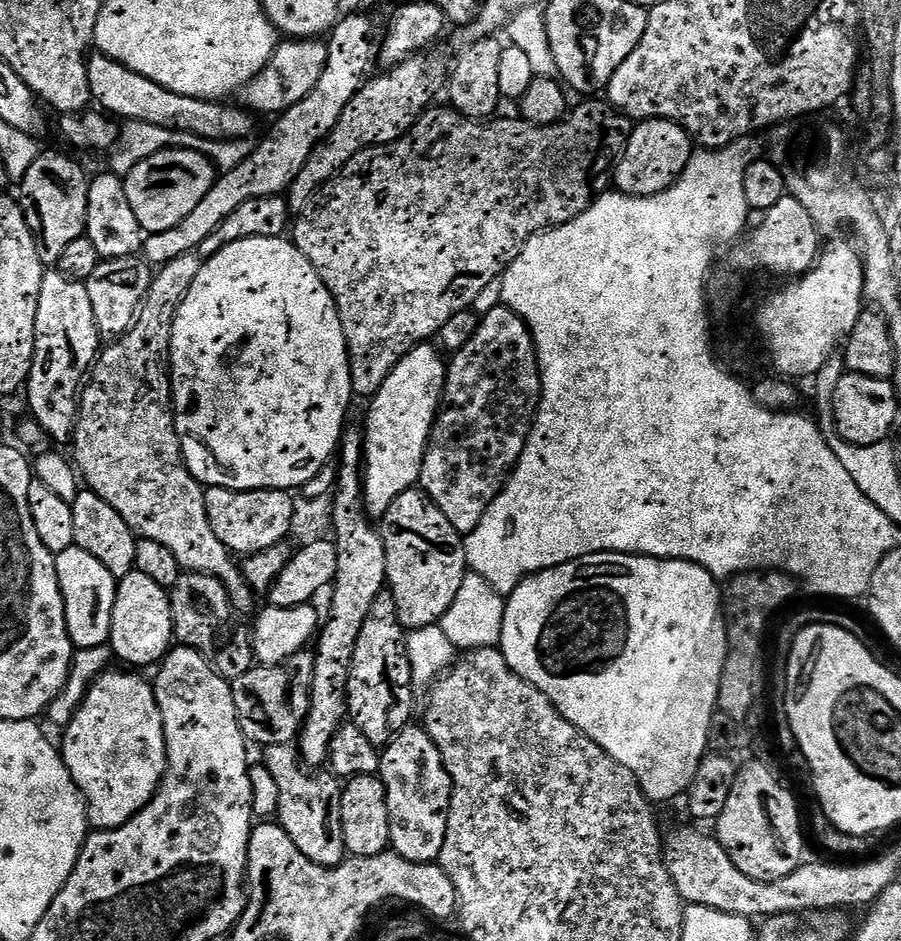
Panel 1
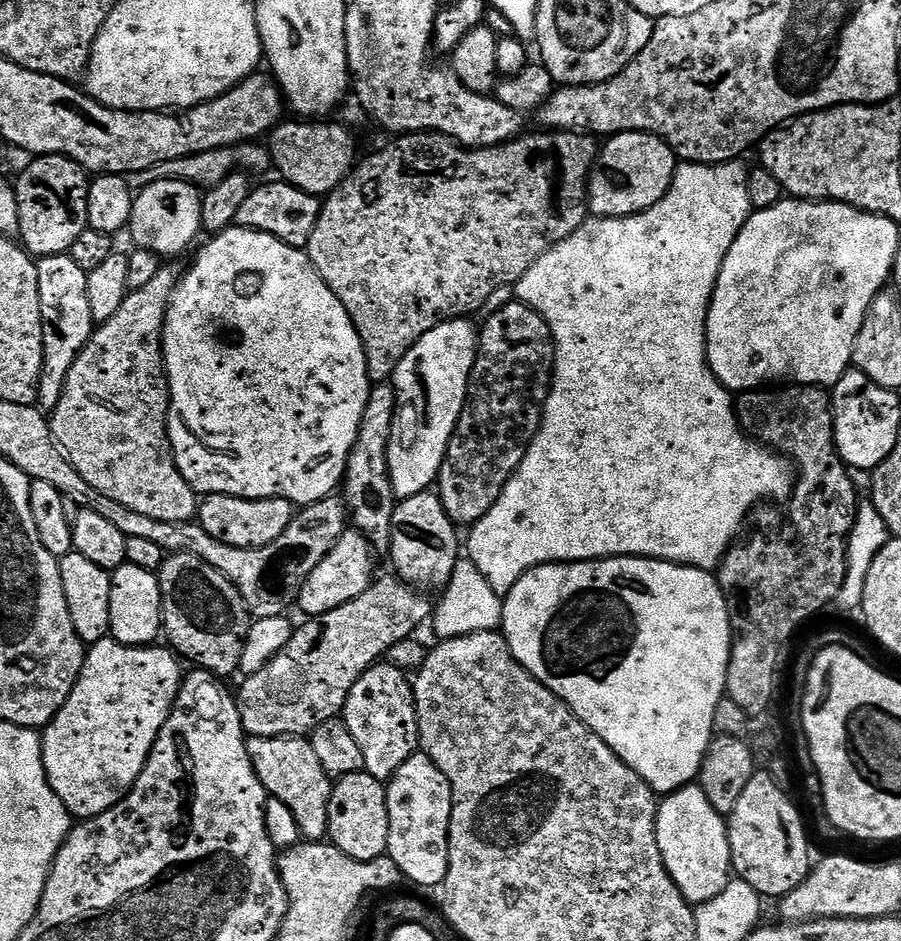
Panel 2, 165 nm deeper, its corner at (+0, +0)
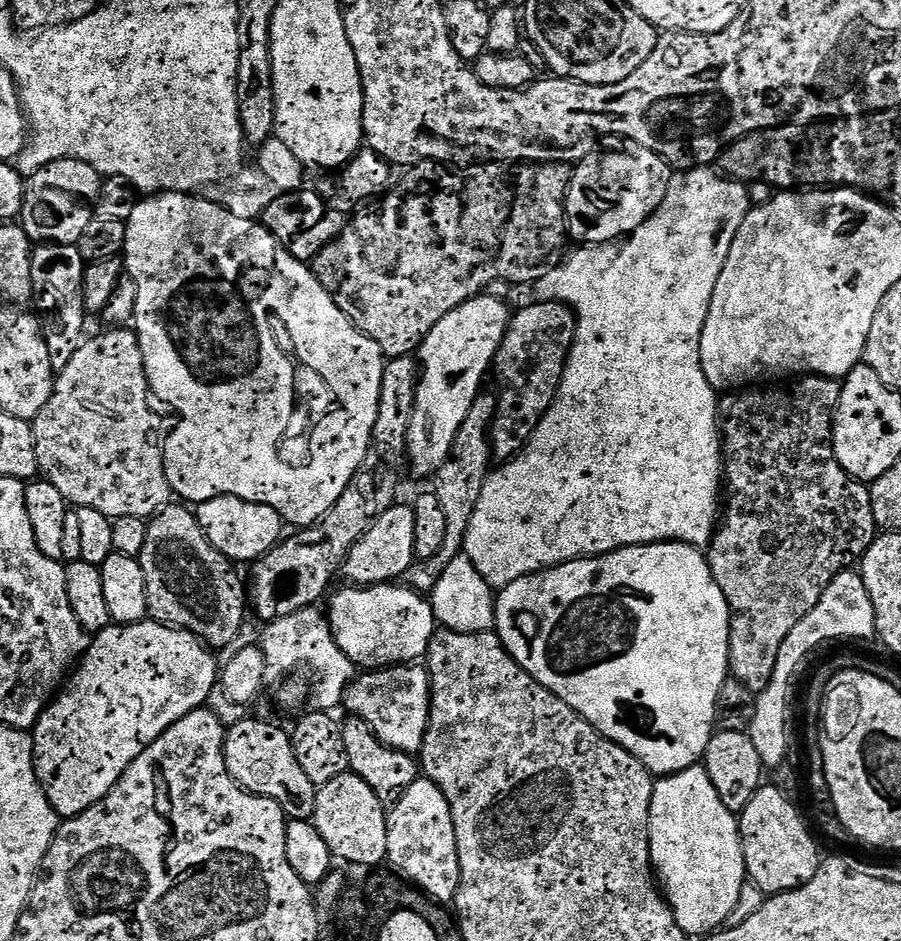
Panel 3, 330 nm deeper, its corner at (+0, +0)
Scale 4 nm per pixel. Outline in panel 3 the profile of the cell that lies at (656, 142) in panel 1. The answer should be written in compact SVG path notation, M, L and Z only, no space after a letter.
M639 146L633 152L597 151L575 165L568 197L564 203L564 219L568 236L576 239L577 245L611 244L623 240L666 198L668 184L674 172L658 154Z

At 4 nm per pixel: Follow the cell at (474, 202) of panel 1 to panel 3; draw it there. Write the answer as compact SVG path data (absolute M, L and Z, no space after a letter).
M434 160L419 161L407 169L404 177L397 179L389 187L379 201L380 209L377 212L364 212L360 210L345 223L340 236L334 242L330 242L310 261L312 273L318 278L318 282L334 298L338 310L350 318L350 322L359 332L365 332L384 351L385 357L411 356L419 349L420 343L458 306L462 306L468 300L481 295L491 286L495 280L509 280L512 284L535 285L554 266L558 266L566 255L564 240L568 236L568 225L564 219L564 203L568 197L568 187L572 181L573 165L570 164L529 164L527 162L484 162L473 167L469 176L459 176L459 171L451 167L438 164Z

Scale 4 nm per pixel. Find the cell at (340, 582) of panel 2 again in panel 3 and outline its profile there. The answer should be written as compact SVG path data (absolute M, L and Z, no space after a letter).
M396 504L377 515L374 526L358 538L358 542L344 559L342 576L352 586L390 584L407 577L410 566L416 560L414 550L414 510L412 504Z

